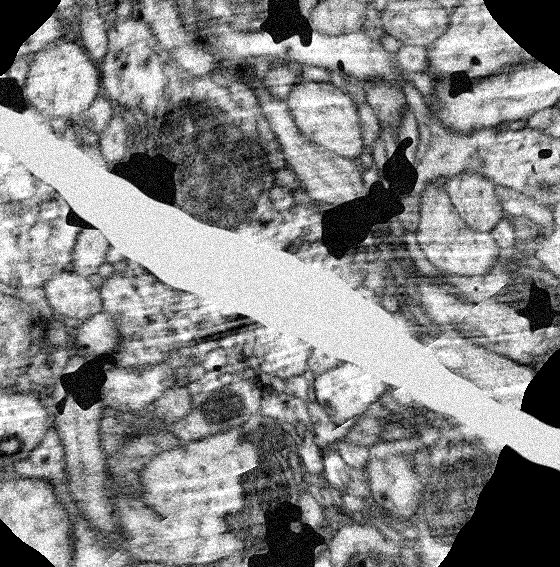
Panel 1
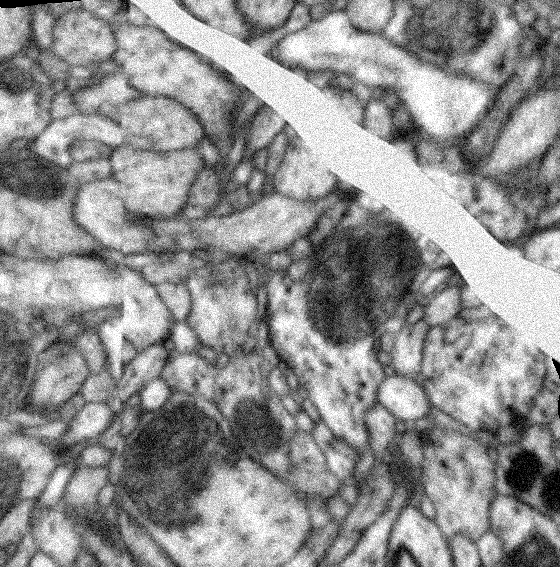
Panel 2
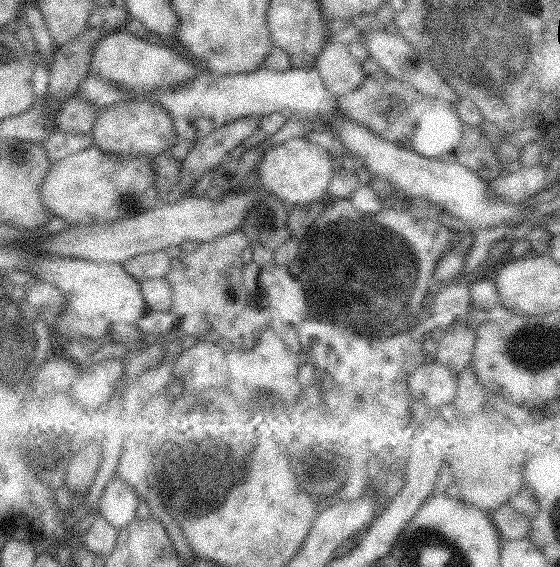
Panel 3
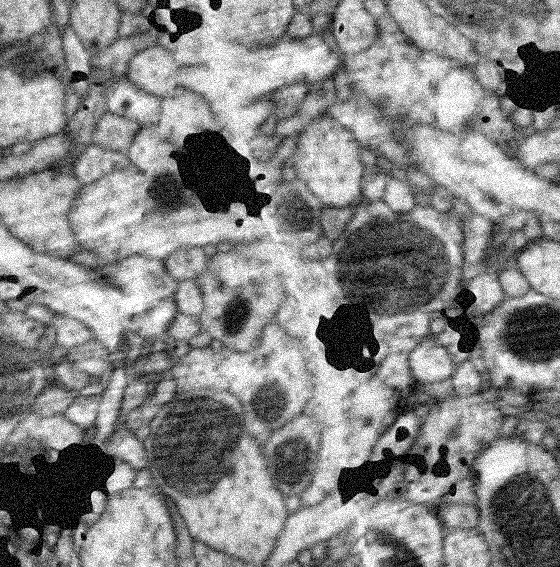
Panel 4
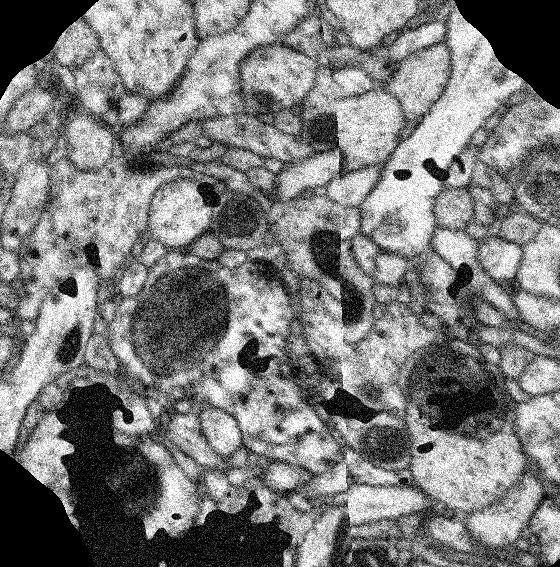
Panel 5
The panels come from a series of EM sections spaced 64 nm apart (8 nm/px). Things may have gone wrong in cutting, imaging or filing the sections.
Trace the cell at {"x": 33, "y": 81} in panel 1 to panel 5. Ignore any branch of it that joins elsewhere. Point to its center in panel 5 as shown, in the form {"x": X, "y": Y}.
{"x": 56, "y": 444}

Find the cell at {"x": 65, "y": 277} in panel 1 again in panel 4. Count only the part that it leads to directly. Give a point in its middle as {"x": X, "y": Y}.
{"x": 430, "y": 361}

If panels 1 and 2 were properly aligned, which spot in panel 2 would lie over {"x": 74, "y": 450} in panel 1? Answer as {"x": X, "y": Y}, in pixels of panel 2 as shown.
{"x": 360, "y": 529}

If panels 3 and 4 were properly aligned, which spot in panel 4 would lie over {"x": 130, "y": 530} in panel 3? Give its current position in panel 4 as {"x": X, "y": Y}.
{"x": 121, "y": 497}

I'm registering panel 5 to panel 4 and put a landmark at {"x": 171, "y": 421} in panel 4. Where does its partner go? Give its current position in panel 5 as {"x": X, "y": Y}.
{"x": 460, "y": 357}

